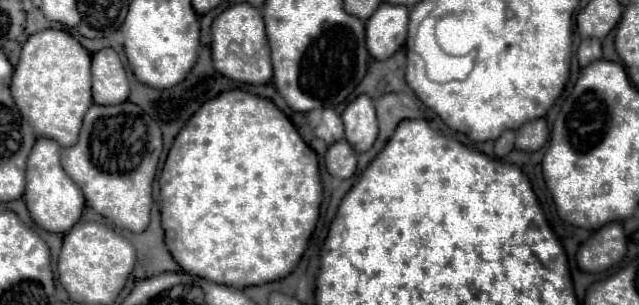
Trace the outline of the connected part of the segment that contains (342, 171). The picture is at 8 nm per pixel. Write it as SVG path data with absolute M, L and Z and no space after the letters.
M346 139L336 141L334 145L328 147L326 153L326 169L330 171L330 175L338 177L338 179L346 179L352 177L356 171L356 151L348 145Z

